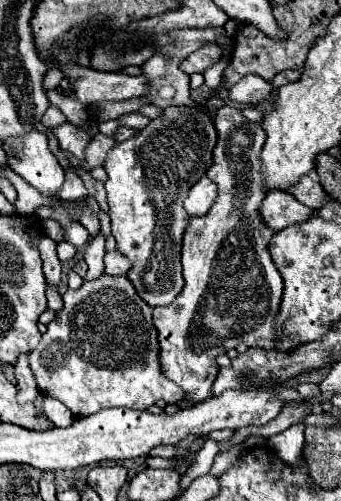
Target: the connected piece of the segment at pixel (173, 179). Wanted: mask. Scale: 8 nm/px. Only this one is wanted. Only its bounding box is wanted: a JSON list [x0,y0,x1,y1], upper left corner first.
[103,108,217,308]

